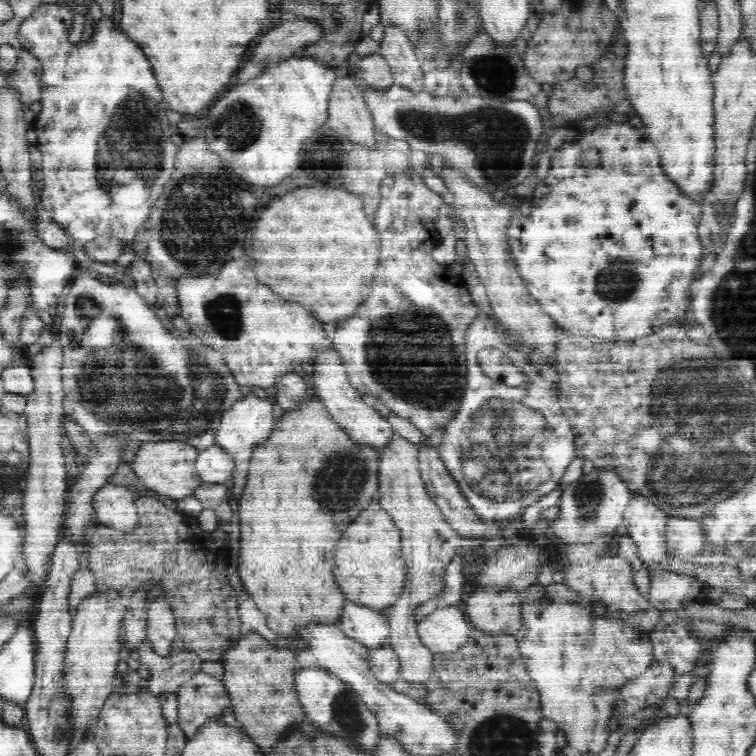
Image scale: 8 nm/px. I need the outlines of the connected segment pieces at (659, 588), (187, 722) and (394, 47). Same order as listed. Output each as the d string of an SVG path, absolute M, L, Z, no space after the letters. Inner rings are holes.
M661 570L650 575L650 582L647 598L659 611L684 610L692 604L708 601L708 584L687 574Z
M203 671L190 678L176 692L179 701L177 722L186 740L210 722L220 722L231 699L225 683Z
M391 24L386 26L378 48L377 53L389 62L395 84L408 90L424 89L421 58L418 58L413 42L407 37L405 30Z

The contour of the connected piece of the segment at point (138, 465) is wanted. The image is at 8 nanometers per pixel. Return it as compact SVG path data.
M179 441L142 443L136 452L134 463L131 464L140 481L140 489L152 492L156 496L170 497L176 501L194 495L203 482L195 467L199 452L194 446Z

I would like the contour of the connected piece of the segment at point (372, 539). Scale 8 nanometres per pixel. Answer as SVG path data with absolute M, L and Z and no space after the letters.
M370 502L370 506L344 530L336 546L334 574L347 601L386 611L401 597L406 584L406 560L400 536L401 530L378 502Z

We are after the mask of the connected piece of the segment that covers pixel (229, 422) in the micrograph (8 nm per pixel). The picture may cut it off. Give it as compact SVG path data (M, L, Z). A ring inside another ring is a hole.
M250 393L241 399L238 399L226 413L222 416L220 427L217 430L217 446L227 451L235 463L233 470L233 483L229 497L237 500L241 499L244 491L244 484L249 473L249 463L252 460L252 452L258 448L258 445L264 444L269 440L274 430L275 420L272 412L273 400L262 399Z

